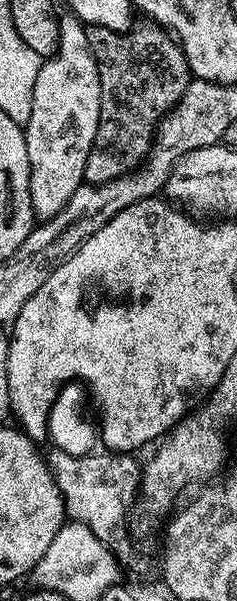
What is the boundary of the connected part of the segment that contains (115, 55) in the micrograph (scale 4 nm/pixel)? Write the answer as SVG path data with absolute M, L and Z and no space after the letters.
M133 24L126 33L110 31L105 25L87 26L102 87L100 126L84 172L89 185L101 185L139 169L152 152L157 125L180 104L188 86L190 70L180 42L161 25L144 24L148 25Z

